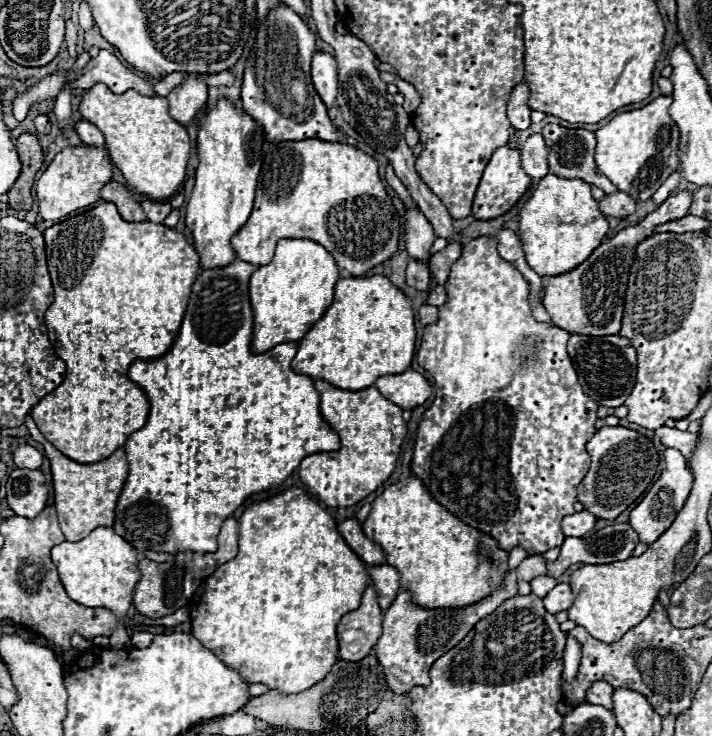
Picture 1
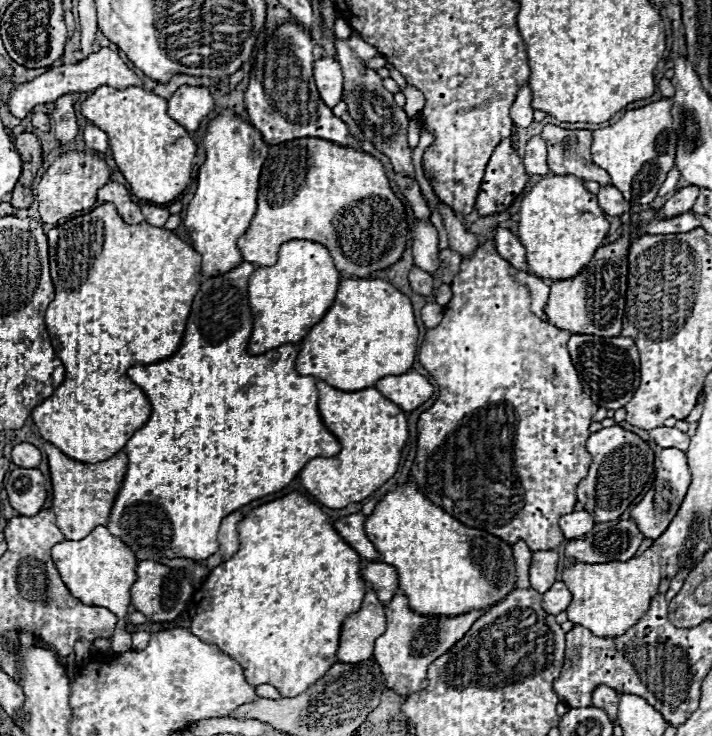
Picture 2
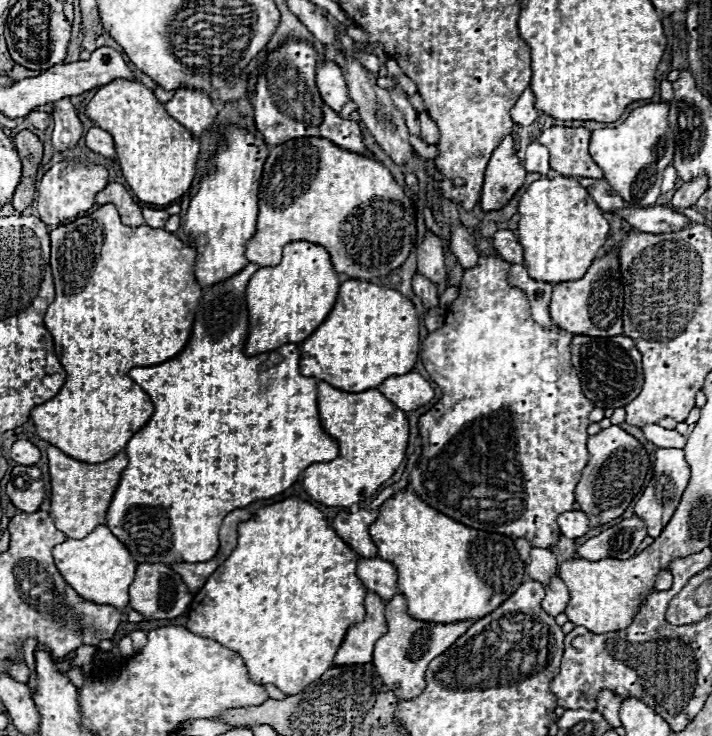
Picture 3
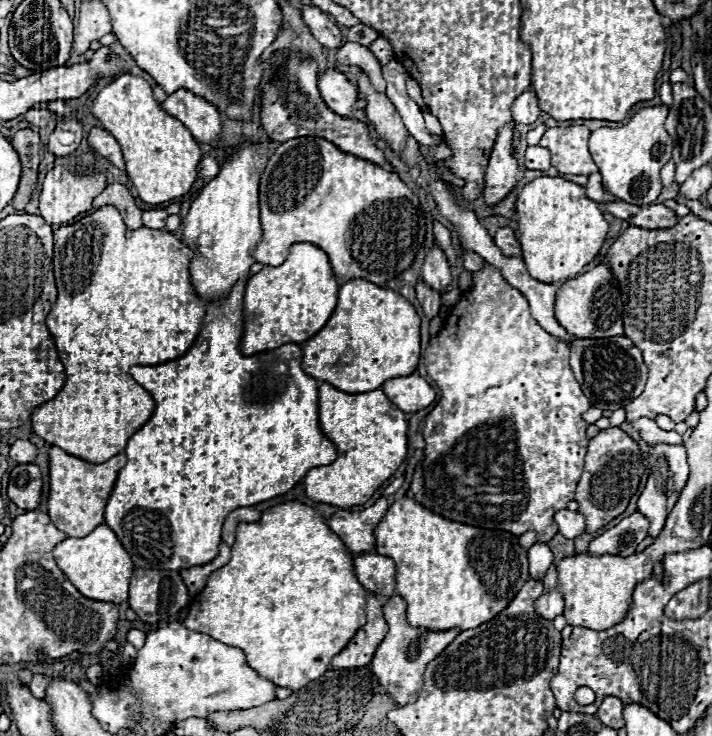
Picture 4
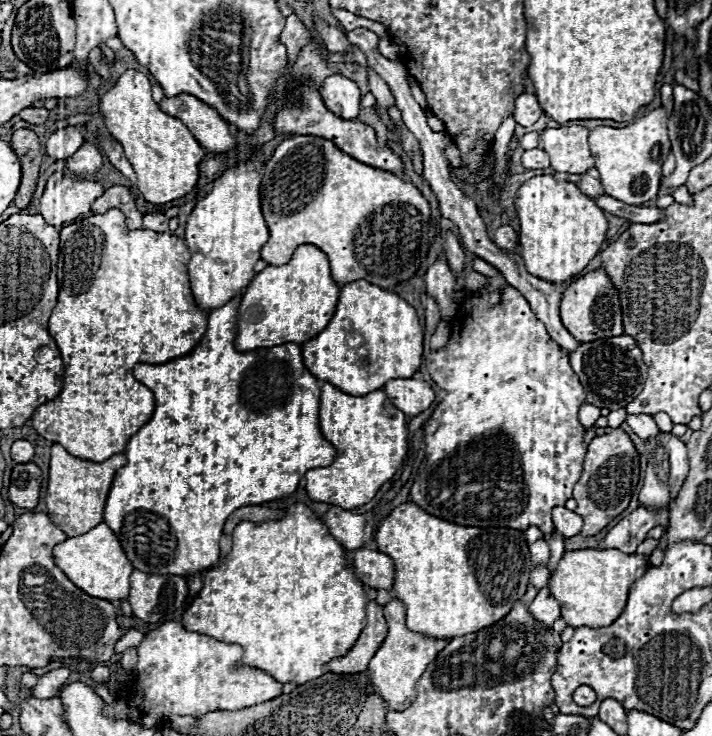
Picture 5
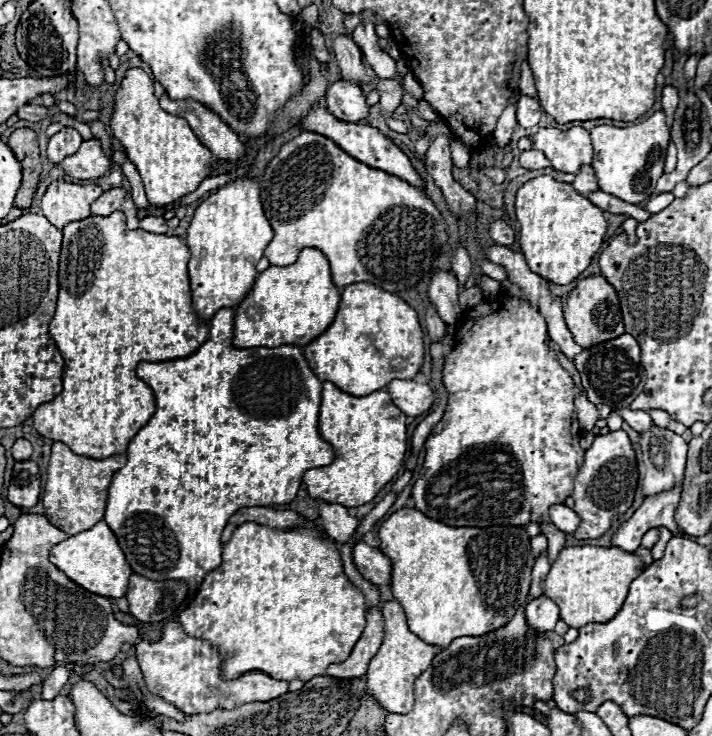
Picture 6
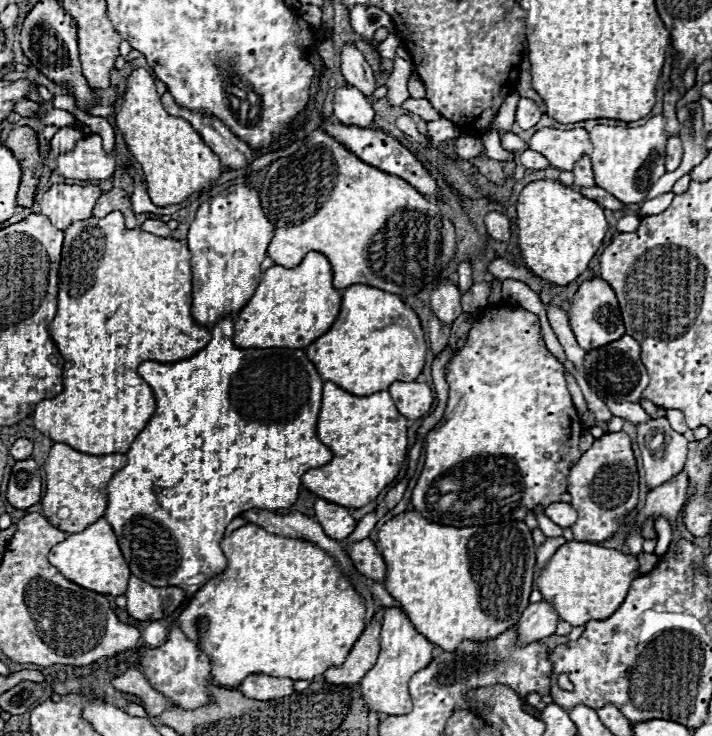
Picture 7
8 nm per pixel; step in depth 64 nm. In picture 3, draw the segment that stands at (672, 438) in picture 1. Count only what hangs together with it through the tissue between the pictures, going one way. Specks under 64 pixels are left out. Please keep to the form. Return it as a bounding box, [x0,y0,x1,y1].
[642,424,686,448]

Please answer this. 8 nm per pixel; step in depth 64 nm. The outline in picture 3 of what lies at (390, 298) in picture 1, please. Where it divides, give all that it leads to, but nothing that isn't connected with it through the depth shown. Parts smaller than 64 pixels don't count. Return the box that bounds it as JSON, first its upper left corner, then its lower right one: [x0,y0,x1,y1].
[300,280,418,392]

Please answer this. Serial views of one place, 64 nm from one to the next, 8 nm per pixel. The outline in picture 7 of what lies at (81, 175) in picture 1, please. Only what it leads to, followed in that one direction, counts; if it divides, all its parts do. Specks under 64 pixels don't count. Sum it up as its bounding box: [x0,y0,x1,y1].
[40,186,100,230]

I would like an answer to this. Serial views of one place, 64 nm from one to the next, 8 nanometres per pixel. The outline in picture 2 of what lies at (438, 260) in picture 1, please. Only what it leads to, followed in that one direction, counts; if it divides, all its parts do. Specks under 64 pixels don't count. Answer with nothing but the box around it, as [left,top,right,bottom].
[440,248,460,284]

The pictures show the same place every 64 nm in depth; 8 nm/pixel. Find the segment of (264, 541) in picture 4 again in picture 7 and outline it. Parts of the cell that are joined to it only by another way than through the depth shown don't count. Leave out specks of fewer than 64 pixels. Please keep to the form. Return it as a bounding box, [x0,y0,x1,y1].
[176,524,364,688]

